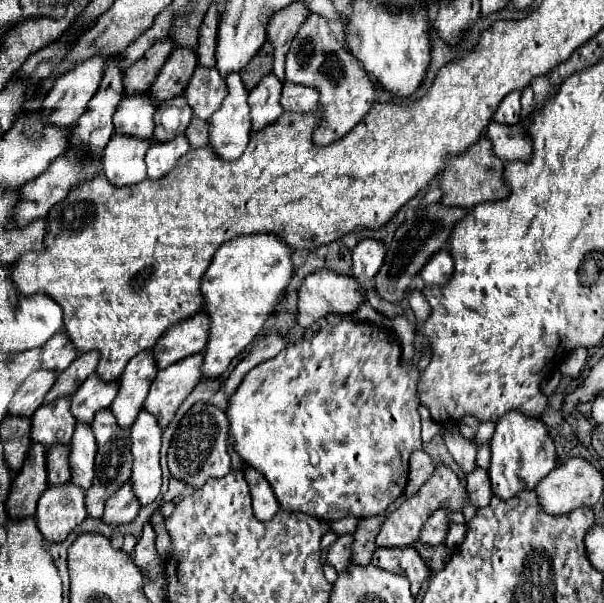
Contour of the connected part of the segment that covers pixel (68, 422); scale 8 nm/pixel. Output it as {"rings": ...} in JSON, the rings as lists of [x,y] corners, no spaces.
{"rings":[[[59,398],[51,404],[43,404],[31,416],[31,440],[47,448],[55,444],[69,444],[77,424],[69,404],[69,398]]]}

